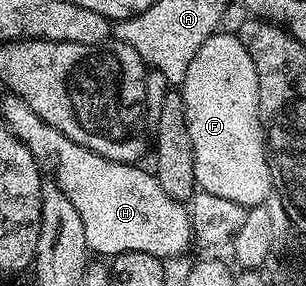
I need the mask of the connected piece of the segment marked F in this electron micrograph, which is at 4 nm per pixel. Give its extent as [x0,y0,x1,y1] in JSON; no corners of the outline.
[179,30,274,210]

